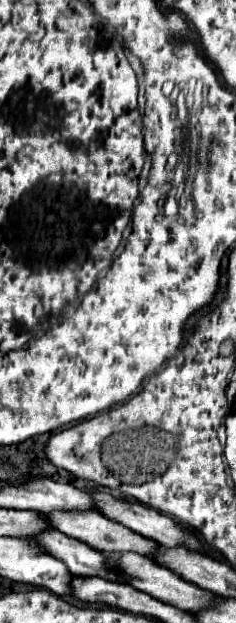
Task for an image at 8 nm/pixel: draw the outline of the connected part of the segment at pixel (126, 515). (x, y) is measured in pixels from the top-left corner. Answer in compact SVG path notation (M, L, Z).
M102 491L90 493L90 495L94 499L94 507L110 521L118 521L118 523L126 525L128 529L134 529L136 533L158 541L160 545L170 547L170 545L178 545L178 541L184 541L184 545L190 545L190 549L202 551L200 541L192 533L186 533L170 517L166 517L150 507L144 507L140 503L116 499Z

